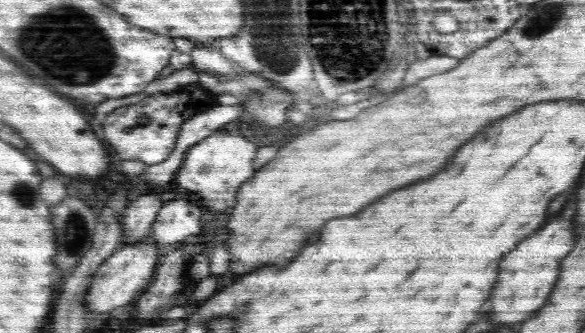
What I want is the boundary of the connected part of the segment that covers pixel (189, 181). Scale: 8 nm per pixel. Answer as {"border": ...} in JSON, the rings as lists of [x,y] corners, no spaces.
{"border":[[[227,132],[210,134],[186,150],[185,160],[177,171],[174,189],[190,194],[192,198],[209,208],[209,212],[227,210],[233,206],[233,192],[237,192],[237,184],[253,176],[255,156],[257,156],[257,146],[245,140],[243,136]]]}

